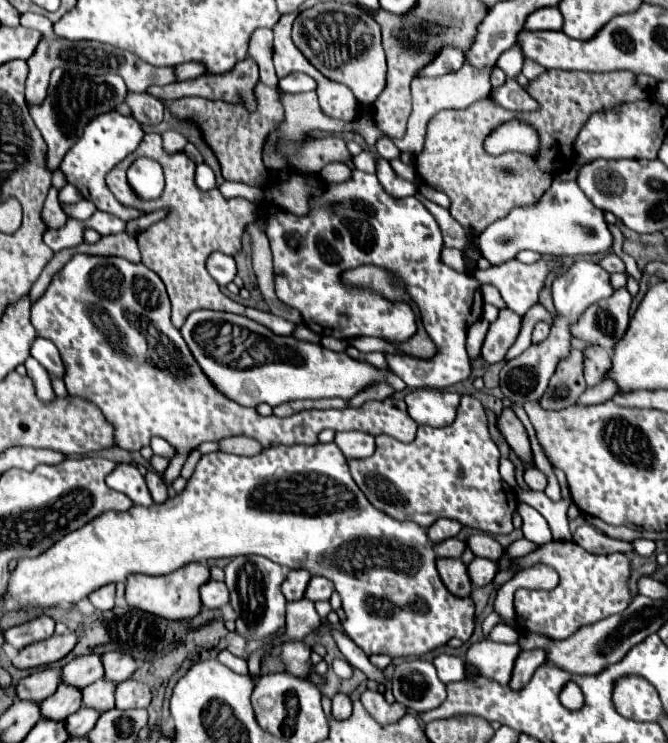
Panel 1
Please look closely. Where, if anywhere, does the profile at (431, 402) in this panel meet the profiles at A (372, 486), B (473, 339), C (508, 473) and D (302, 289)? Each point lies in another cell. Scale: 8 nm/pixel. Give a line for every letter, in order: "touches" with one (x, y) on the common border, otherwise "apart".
A: touches (444, 425)
B: apart
C: apart
D: touches (428, 388)

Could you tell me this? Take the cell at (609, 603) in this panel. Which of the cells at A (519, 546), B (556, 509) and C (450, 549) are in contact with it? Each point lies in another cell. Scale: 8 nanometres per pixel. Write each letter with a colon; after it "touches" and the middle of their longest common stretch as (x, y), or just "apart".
A: touches (527, 553)
B: touches (562, 540)
C: apart

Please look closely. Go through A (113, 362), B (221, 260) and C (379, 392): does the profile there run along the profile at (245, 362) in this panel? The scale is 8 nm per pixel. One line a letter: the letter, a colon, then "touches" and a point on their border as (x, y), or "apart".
A: touches (207, 375)
B: apart
C: touches (372, 384)

